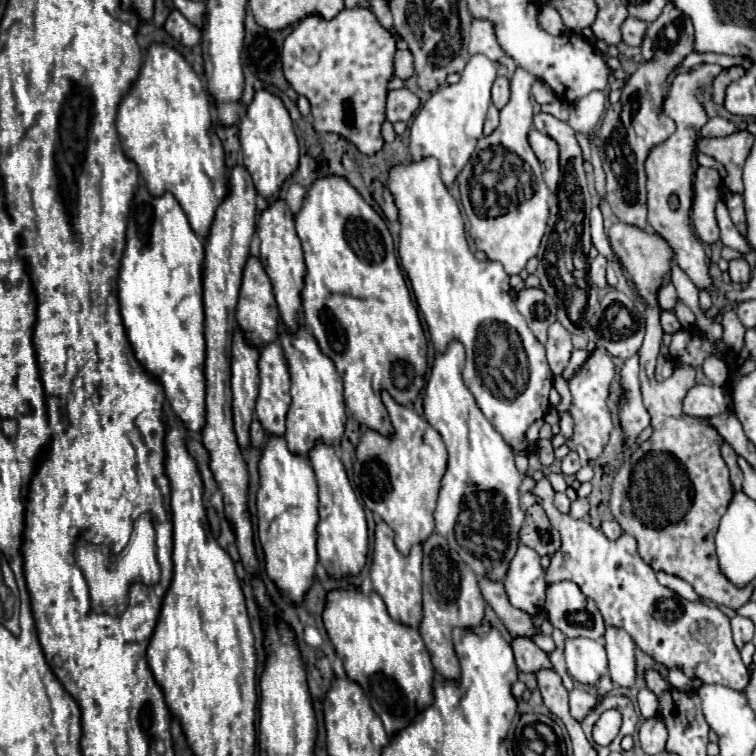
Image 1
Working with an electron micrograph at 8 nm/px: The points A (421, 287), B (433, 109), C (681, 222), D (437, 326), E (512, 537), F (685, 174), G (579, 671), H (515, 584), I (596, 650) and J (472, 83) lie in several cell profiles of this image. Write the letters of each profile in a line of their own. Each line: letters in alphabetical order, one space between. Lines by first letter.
A D
B J
C F
E
G I
H

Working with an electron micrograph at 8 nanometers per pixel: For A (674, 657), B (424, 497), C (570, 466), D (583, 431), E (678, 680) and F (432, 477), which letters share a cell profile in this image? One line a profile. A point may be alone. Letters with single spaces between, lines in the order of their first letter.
A
B F
C
D
E

